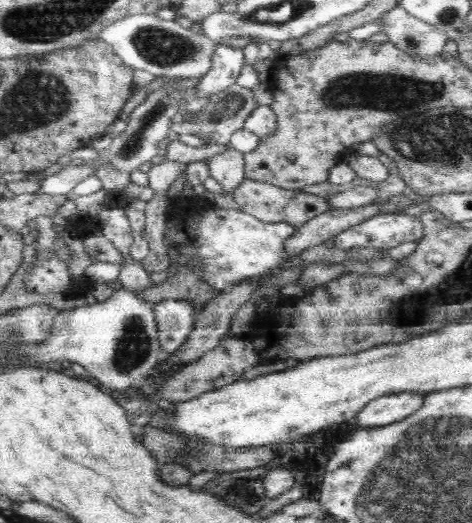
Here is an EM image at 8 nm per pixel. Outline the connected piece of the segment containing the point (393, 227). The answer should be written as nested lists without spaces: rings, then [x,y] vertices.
[[[397,211],[379,214],[345,228],[331,238],[337,247],[383,248],[388,250],[406,241],[417,241],[424,236],[423,224],[416,211]]]

